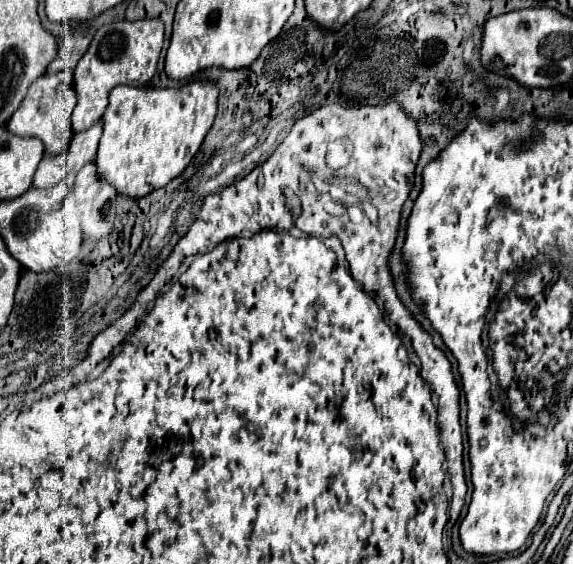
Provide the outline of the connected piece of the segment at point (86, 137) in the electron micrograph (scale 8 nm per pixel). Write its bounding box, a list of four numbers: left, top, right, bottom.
[34,122,102,190]

